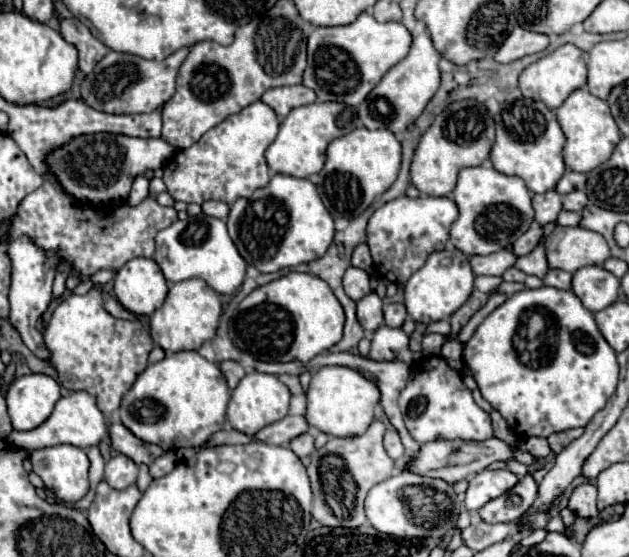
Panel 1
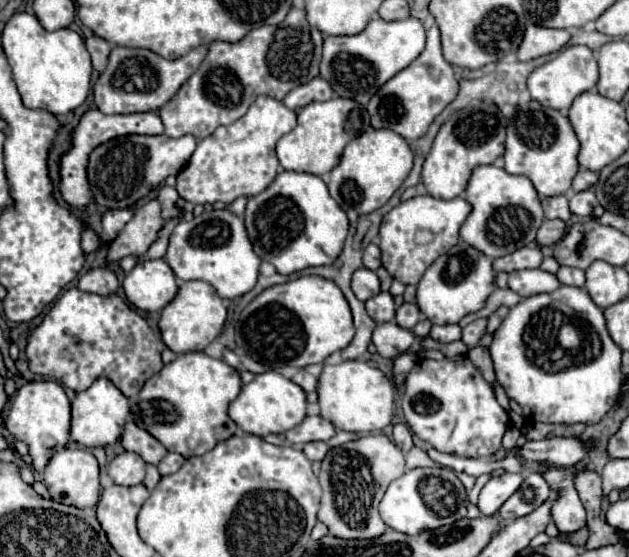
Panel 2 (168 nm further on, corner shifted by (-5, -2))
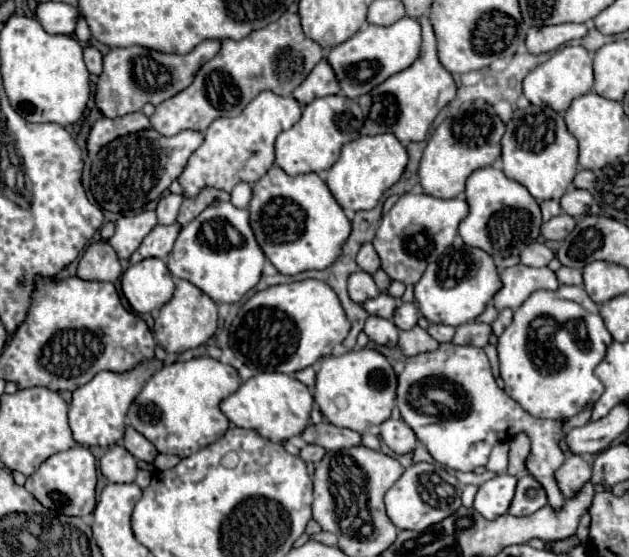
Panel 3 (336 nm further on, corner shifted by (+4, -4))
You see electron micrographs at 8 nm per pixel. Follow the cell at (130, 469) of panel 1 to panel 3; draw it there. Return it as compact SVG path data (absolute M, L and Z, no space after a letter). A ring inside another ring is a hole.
M114 445L100 459L100 471L112 483L132 483L136 479L138 467L136 459L126 447Z

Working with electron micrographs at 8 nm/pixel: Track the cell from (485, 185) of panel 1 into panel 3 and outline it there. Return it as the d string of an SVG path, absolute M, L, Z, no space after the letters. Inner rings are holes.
M476 169L466 181L466 201L470 205L470 213L460 223L460 237L466 245L484 249L496 261L518 257L520 251L540 235L542 215L536 199L524 185L508 179L500 169Z

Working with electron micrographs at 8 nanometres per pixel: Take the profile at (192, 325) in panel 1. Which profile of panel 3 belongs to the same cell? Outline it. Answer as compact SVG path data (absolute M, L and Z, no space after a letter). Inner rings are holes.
M174 279L174 281L176 281L174 297L158 311L158 319L154 323L154 339L168 353L182 353L186 349L200 347L216 333L218 305L190 281L184 279Z

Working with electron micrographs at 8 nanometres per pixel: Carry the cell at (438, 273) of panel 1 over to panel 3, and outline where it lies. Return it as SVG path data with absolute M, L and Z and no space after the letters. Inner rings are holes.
M456 245L450 247L440 261L428 265L422 279L416 283L414 297L418 301L420 313L430 323L444 323L458 327L474 321L494 299L494 293L498 293L500 287L502 287L500 275L496 271L492 257L486 251L476 247Z

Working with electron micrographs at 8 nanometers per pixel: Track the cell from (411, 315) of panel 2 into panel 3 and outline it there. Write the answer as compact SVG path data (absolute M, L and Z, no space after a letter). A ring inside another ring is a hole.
M400 303L394 313L394 325L398 329L412 329L418 323L418 309L414 303Z

